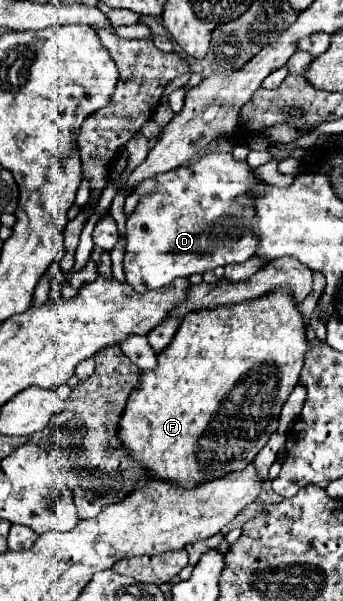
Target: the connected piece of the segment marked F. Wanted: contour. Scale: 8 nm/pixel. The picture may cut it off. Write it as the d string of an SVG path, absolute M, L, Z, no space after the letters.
M276 291L276 293L264 295L262 299L250 299L250 301L242 301L242 303L234 303L234 305L222 305L222 307L216 307L212 311L202 311L202 313L194 311L194 313L186 315L180 323L180 329L176 333L176 337L172 339L172 343L158 355L158 367L152 369L152 371L142 371L138 387L128 397L126 409L122 413L124 417L118 423L118 437L122 441L122 447L126 449L126 453L132 459L136 459L142 465L144 473L150 479L170 481L170 483L180 485L180 487L198 487L198 485L202 485L210 479L218 479L218 477L224 477L228 473L246 469L248 463L254 461L256 453L268 443L270 435L276 433L276 429L278 429L280 409L282 409L284 401L288 399L288 395L292 393L292 389L300 381L304 355L308 351L306 343L308 343L308 339L306 339L304 319L302 319L300 311L296 309L294 299L286 291Z

